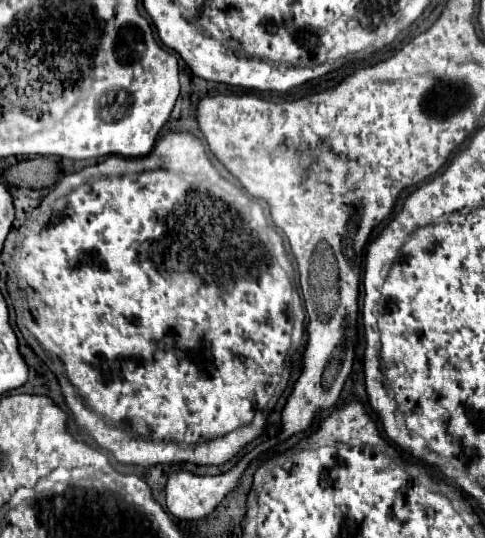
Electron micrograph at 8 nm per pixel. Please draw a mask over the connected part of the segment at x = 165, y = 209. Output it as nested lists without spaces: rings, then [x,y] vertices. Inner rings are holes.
[[[173,131],[173,133],[167,133],[165,137],[161,137],[149,155],[143,155],[137,159],[109,157],[105,163],[85,167],[81,173],[65,175],[57,183],[57,187],[51,191],[51,195],[45,197],[45,203],[43,203],[43,207],[47,207],[57,197],[65,195],[63,209],[53,213],[53,217],[45,225],[39,225],[35,221],[29,227],[29,231],[21,243],[21,249],[17,253],[17,259],[19,259],[17,281],[19,281],[21,293],[23,293],[21,295],[21,299],[23,299],[23,323],[37,337],[41,347],[51,357],[57,357],[63,363],[69,383],[77,389],[79,397],[93,409],[93,411],[89,411],[89,407],[85,407],[85,403],[81,403],[81,399],[77,399],[77,393],[73,389],[61,389],[65,403],[67,403],[67,407],[74,417],[77,431],[89,435],[101,449],[113,453],[113,457],[121,465],[141,465],[141,467],[153,467],[153,465],[161,465],[161,463],[223,465],[223,463],[231,461],[247,443],[255,441],[259,435],[265,433],[267,415],[265,413],[261,415],[259,407],[265,408],[268,403],[275,399],[273,395],[279,393],[283,379],[285,379],[285,373],[289,371],[287,369],[289,367],[287,365],[289,355],[295,353],[299,343],[301,345],[305,333],[306,315],[302,299],[295,291],[295,287],[291,285],[289,273],[279,263],[279,255],[281,253],[285,255],[283,237],[277,233],[277,229],[265,217],[263,207],[257,201],[251,201],[239,189],[233,189],[233,193],[231,193],[231,188],[233,188],[233,184],[224,180],[217,173],[217,169],[211,165],[209,157],[207,157],[205,145],[195,135],[191,135],[187,131],[183,131],[183,133]],[[93,175],[103,175],[107,179],[87,181]],[[101,415],[107,417],[109,421],[113,421],[117,427],[121,427],[121,429],[125,429],[137,437],[143,437],[143,439],[131,439],[129,433],[103,421]]]

